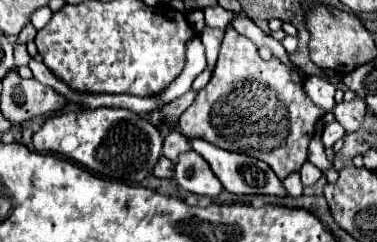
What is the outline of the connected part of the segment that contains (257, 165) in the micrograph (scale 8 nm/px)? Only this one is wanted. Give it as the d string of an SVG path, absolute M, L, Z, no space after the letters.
M193 138L191 140L191 148L201 154L209 166L213 166L215 176L221 180L223 188L231 194L273 194L273 196L287 196L285 186L281 184L281 180L275 176L275 172L261 160L245 156L245 154L235 154L235 152L227 152L223 148L217 148L201 138Z

